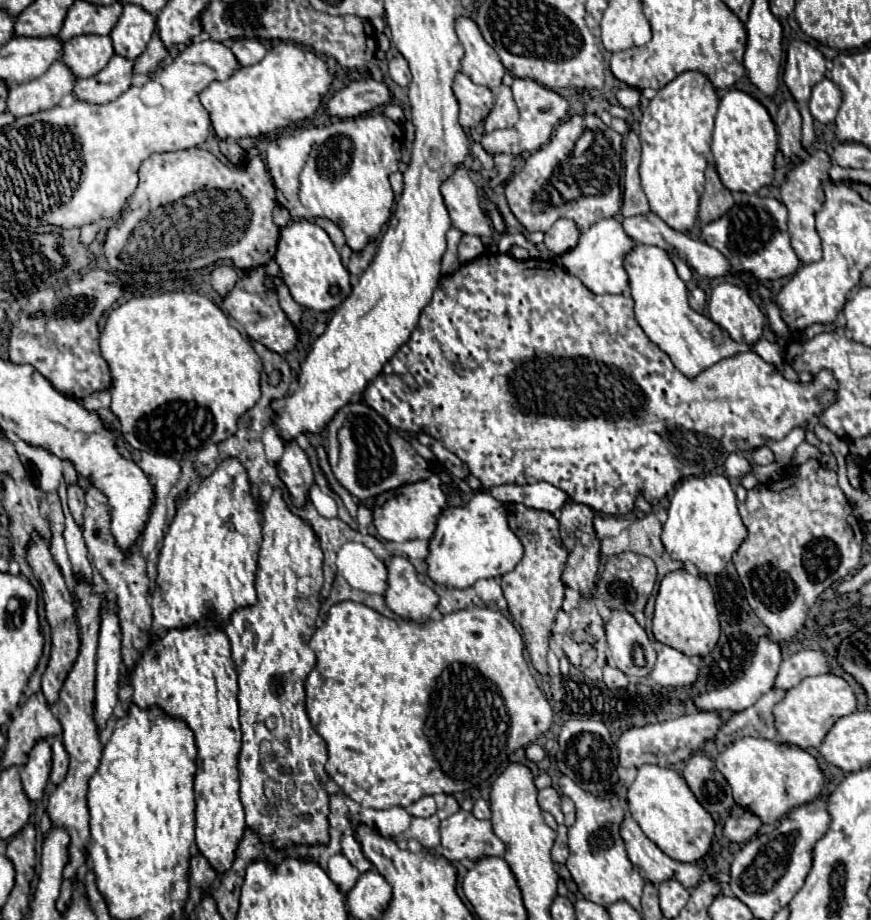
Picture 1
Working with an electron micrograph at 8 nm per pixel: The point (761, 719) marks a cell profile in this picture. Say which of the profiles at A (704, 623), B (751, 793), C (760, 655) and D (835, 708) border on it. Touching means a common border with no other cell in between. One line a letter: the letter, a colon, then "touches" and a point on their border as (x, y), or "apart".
A: apart
B: touches (749, 736)
C: touches (752, 704)
D: touches (774, 716)

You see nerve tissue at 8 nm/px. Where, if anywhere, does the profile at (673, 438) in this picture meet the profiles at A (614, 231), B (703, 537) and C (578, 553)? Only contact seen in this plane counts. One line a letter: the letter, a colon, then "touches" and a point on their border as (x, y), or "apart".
A: touches (584, 284)
B: touches (689, 476)
C: touches (582, 503)

